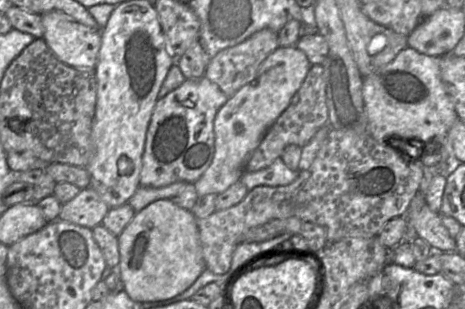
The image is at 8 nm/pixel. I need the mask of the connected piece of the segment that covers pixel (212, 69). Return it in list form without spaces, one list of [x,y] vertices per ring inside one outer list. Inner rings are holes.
[[[268,28],[262,29],[243,42],[225,48],[209,59],[204,76],[217,84],[227,97],[231,97],[244,85],[254,80],[260,65],[278,47],[278,33]]]

